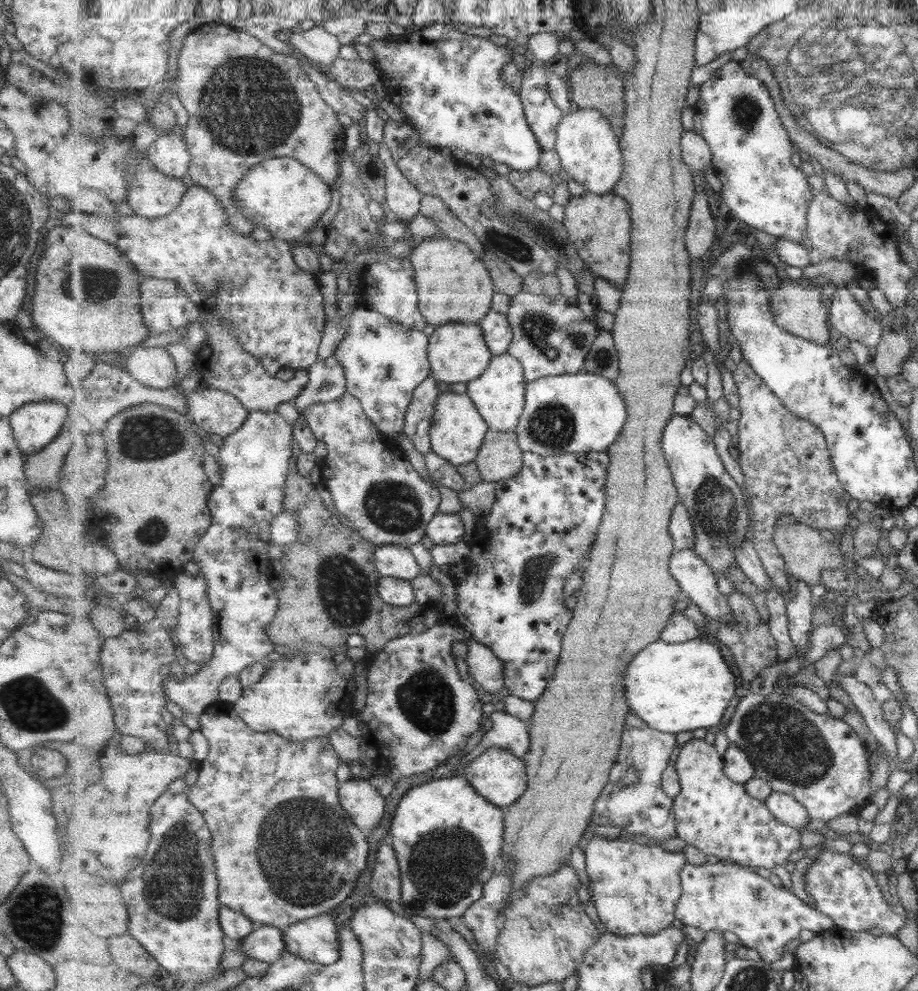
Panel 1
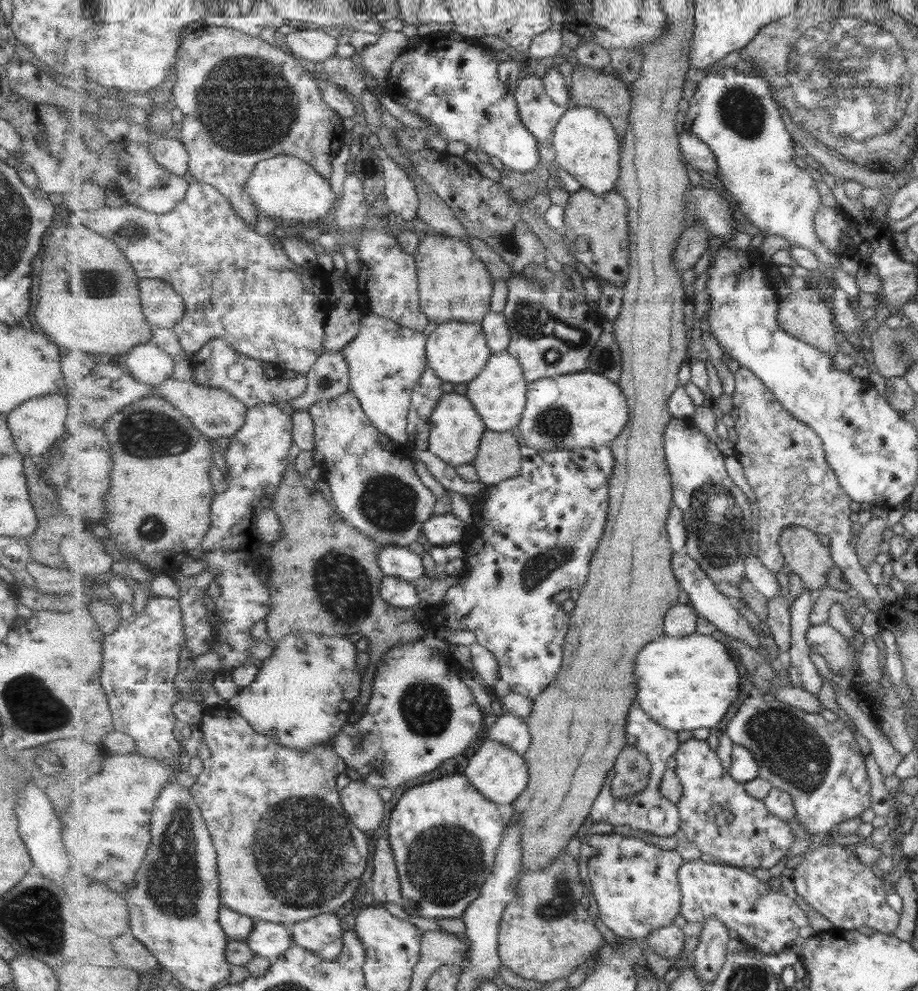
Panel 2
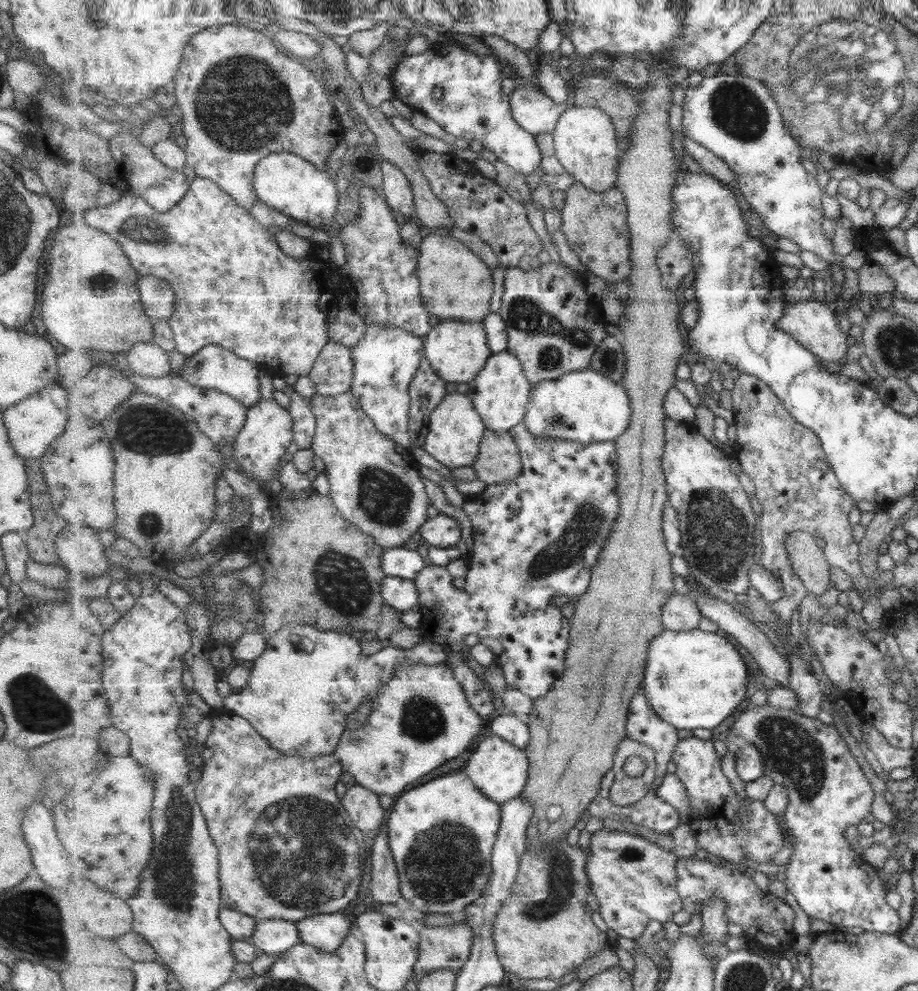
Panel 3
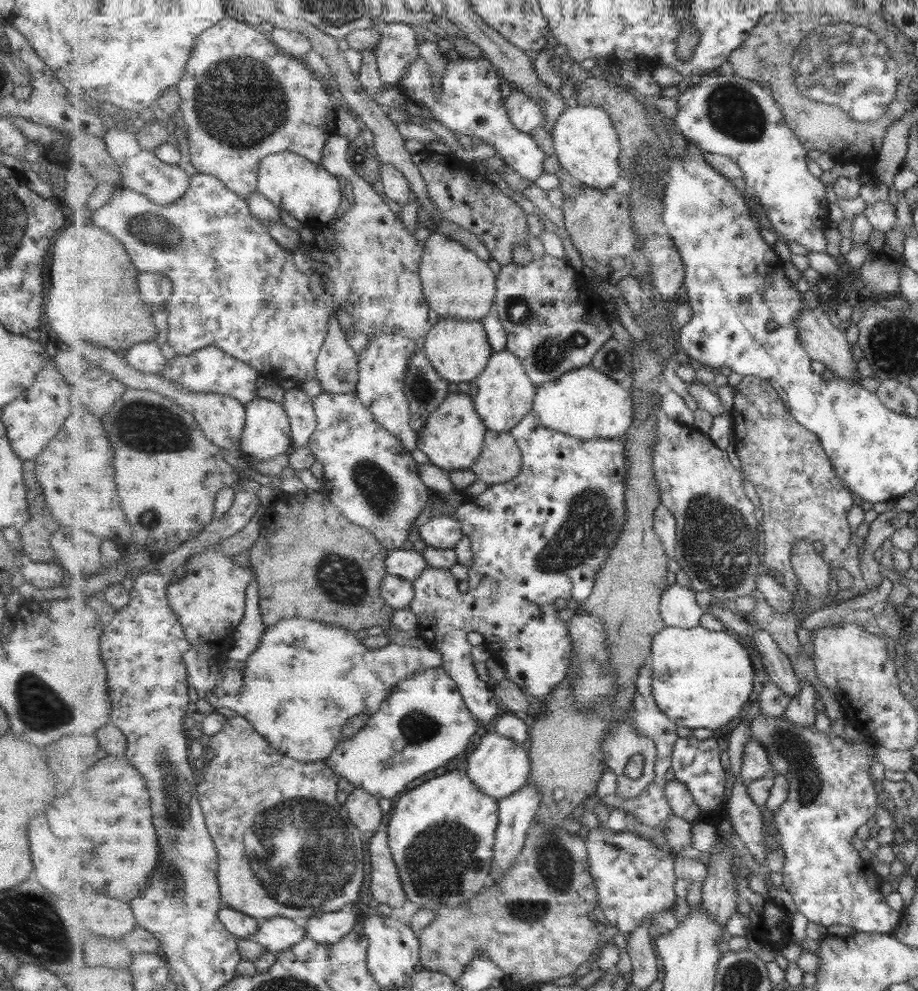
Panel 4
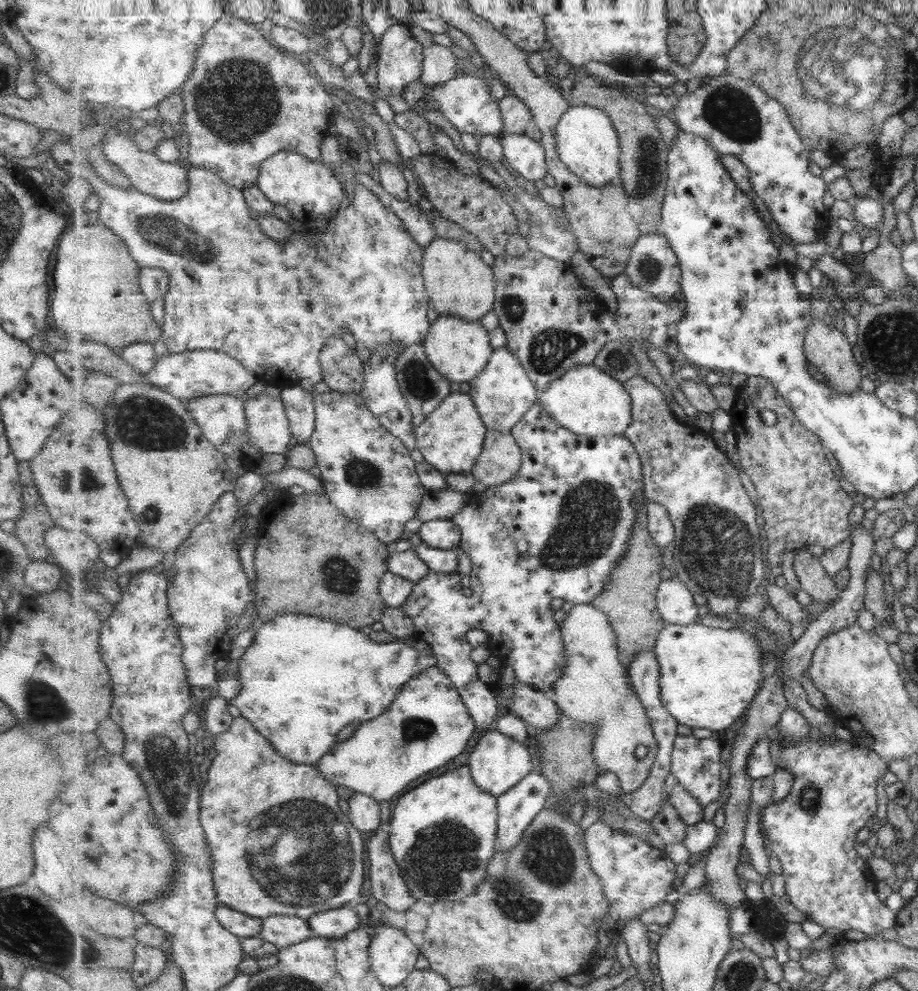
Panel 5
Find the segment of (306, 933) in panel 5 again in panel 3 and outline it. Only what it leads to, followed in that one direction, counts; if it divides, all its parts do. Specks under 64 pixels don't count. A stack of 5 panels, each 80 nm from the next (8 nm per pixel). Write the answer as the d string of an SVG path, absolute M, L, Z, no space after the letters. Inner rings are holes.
M257 919L255 932L249 941L259 951L276 956L302 942L297 924L283 919Z

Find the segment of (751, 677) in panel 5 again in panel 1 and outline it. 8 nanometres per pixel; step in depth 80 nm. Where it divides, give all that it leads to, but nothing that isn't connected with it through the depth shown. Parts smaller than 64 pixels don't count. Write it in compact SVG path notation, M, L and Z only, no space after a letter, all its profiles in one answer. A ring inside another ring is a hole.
M699 636L687 642L668 643L663 640L647 645L639 652L634 661L627 667L624 687L631 713L637 713L649 726L664 733L679 734L698 728L714 730L723 720L725 710L737 701L737 684L735 676L719 652L717 644L706 641Z

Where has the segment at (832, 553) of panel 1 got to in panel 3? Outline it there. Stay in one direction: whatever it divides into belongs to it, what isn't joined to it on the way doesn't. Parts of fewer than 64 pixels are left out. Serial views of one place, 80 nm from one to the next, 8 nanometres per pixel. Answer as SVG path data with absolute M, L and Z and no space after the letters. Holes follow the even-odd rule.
M798 530L787 538L786 550L794 570L804 582L806 589L819 596L833 584L832 564L827 560L824 548L815 542L816 536Z

